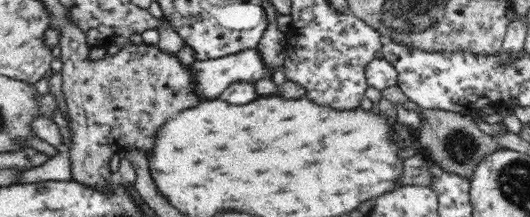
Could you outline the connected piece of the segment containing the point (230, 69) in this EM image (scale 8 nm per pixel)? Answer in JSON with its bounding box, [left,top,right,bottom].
[189,49,268,102]

